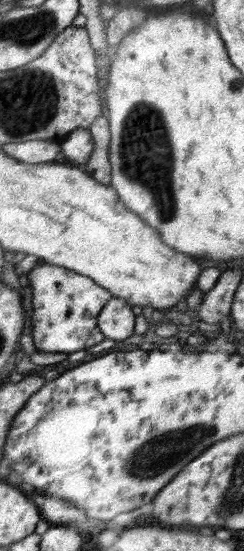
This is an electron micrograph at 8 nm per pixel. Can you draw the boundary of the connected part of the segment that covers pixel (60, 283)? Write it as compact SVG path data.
M43 264L31 271L28 301L32 305L32 337L38 351L73 353L89 349L105 339L98 328L98 315L114 296L86 275L66 267Z

